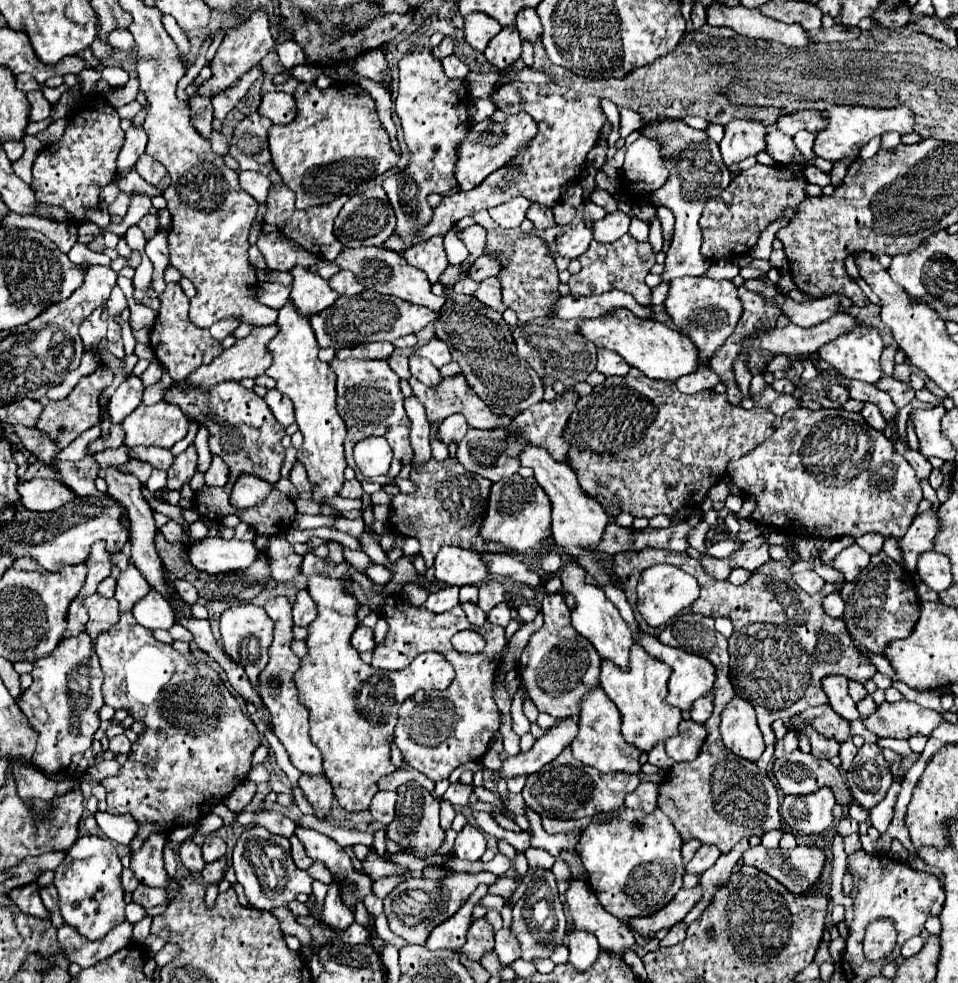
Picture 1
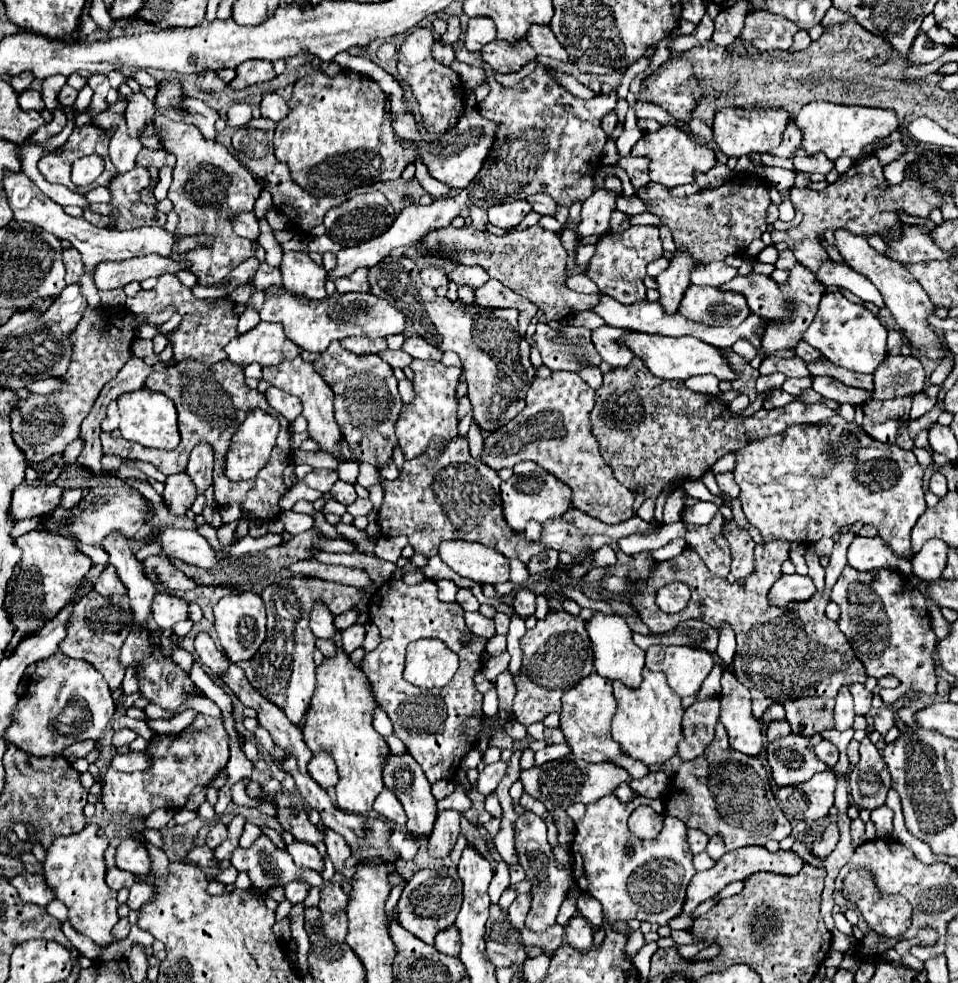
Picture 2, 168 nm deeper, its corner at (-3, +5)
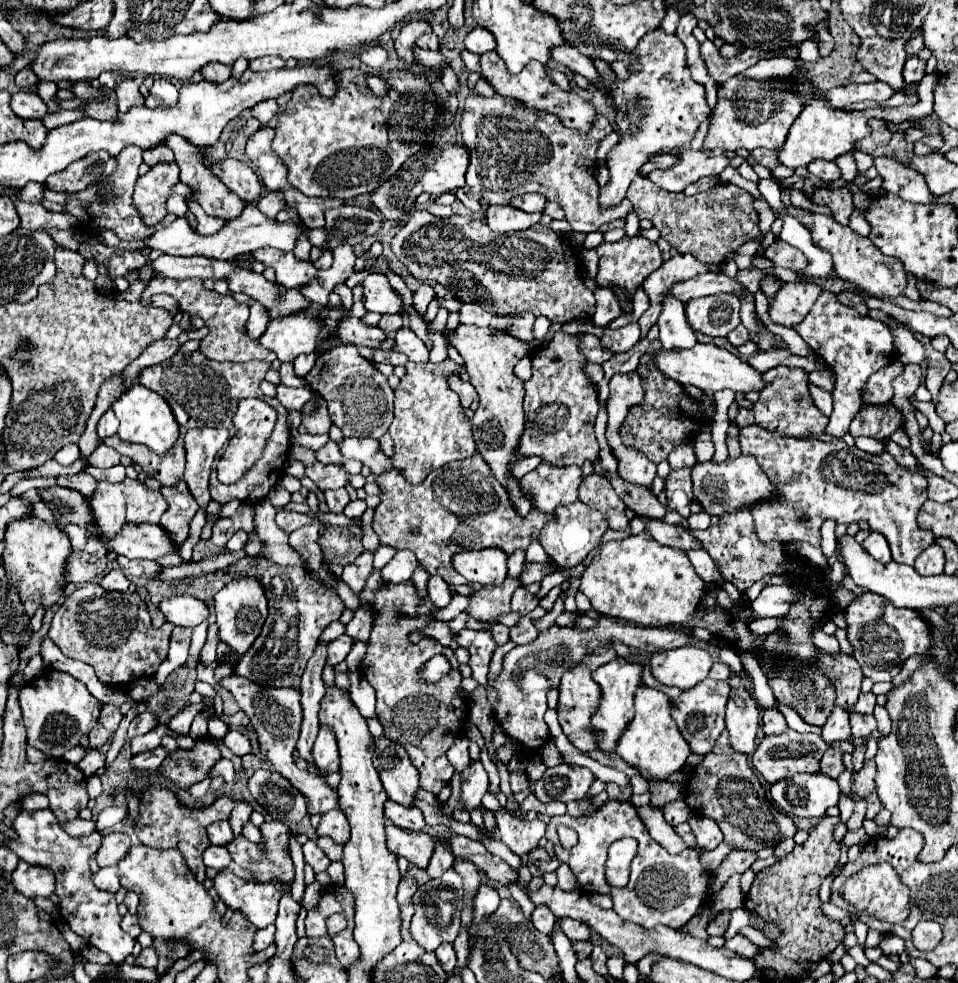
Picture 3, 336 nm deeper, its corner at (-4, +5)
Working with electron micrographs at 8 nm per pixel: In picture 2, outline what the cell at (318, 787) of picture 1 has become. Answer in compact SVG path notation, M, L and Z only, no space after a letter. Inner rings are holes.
M319 751L313 755L311 763L309 763L309 775L323 787L335 787L339 775L335 771L335 761L331 759L331 755L327 751Z

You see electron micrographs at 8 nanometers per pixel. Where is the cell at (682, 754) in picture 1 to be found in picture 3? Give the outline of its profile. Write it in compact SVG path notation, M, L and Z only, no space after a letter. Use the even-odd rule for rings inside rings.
M704 679L696 687L682 691L682 695L672 701L674 703L672 717L674 717L680 733L688 741L692 753L706 755L714 747L718 735L724 729L724 707L726 707L726 701L728 701L728 693L730 693L728 681Z

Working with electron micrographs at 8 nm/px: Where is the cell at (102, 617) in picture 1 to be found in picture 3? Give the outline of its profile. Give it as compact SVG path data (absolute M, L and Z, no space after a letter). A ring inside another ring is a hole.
M86 583L74 589L60 605L60 609L52 619L48 637L60 647L60 651L66 657L92 665L98 679L104 685L120 687L120 685L128 685L134 679L152 677L156 673L158 665L168 655L170 633L172 633L170 623L164 623L160 629L152 627L148 607L138 593L106 591L100 585ZM114 667L120 667L120 671L126 673L110 675Z

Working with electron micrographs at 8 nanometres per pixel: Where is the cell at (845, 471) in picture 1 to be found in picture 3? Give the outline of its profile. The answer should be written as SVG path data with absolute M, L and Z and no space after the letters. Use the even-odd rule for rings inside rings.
M756 425L742 427L738 441L744 455L756 455L762 471L768 475L768 479L772 479L776 491L780 491L780 499L776 499L776 503L760 503L760 507L750 507L754 515L754 529L760 541L806 541L814 547L820 547L820 527L826 519L834 519L846 525L866 521L871 531L886 537L896 563L912 565L916 557L934 543L932 533L922 531L916 523L916 515L928 499L928 481L918 471L898 467L890 453L870 455L858 447L848 447L850 457L830 459L838 453L838 449L844 447L844 443L828 443L814 437L778 437ZM874 475L880 475L880 489L874 489L874 493L863 491L864 483ZM800 515L808 515L808 523L800 523Z

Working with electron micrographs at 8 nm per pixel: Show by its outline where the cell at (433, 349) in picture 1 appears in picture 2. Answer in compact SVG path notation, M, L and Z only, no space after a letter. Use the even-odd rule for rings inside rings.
M417 335L415 337L409 337L405 339L403 347L401 347L405 353L409 353L413 359L431 359L431 361L439 361L441 359L441 351L431 347L425 339L419 339Z

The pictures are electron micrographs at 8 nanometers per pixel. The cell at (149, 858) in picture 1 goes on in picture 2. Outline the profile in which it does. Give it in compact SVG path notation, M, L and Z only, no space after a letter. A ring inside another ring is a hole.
M127 837L117 845L115 867L141 875L145 871L151 871L151 859L147 855L147 849L139 841Z

